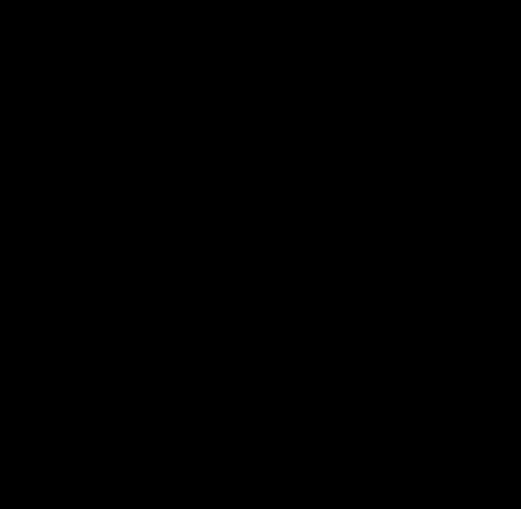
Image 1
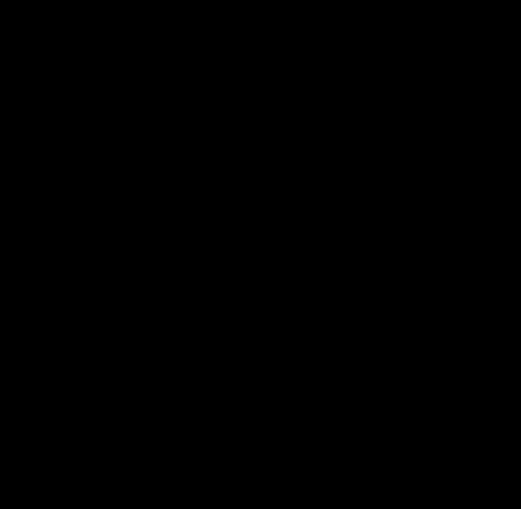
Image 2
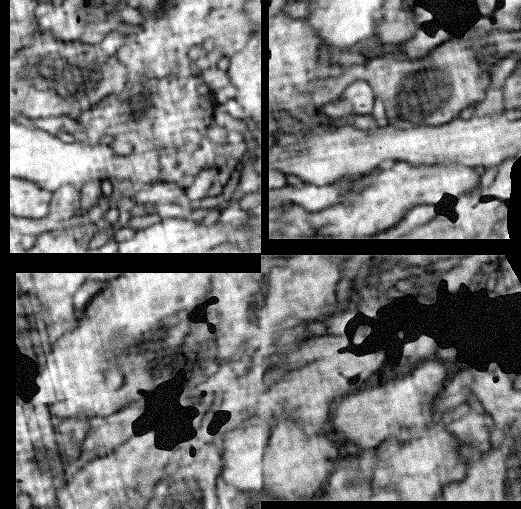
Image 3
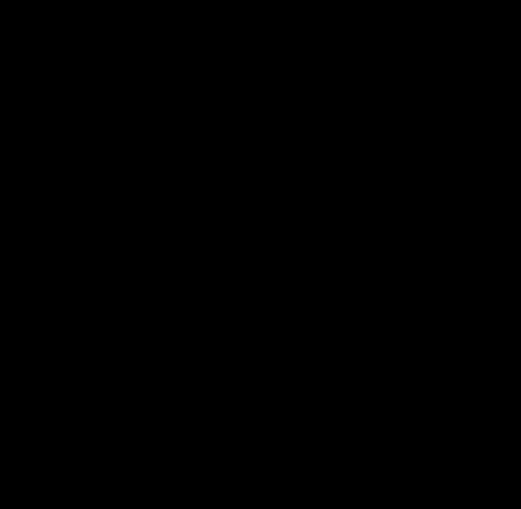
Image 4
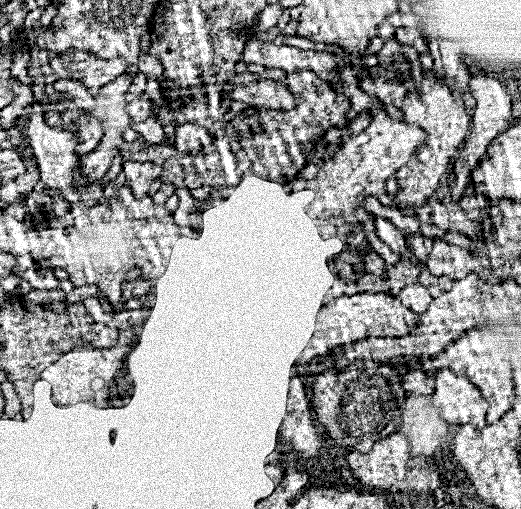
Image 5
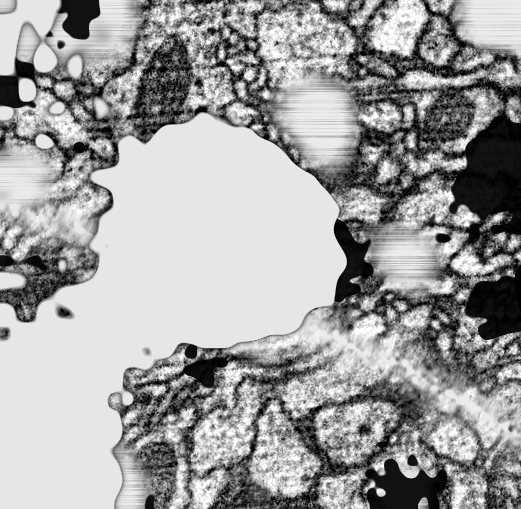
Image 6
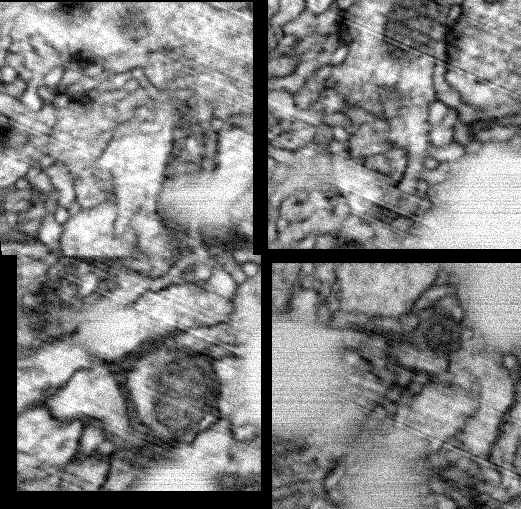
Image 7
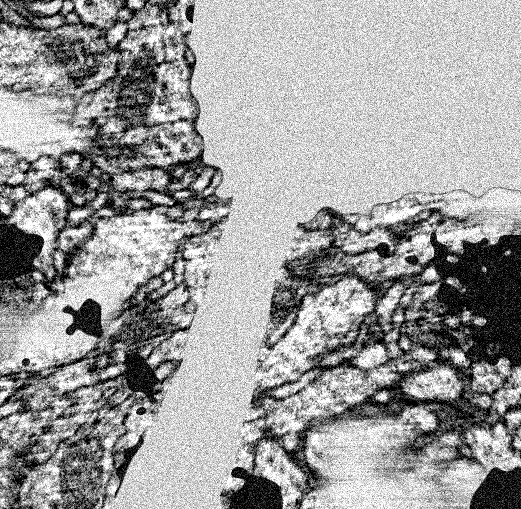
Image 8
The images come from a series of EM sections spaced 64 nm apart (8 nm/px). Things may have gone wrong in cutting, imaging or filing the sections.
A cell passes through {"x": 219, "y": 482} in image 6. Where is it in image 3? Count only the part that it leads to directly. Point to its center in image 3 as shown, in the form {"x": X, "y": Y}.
{"x": 231, "y": 501}

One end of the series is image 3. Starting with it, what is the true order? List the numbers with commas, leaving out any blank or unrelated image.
3, 8, 6, 5, 7

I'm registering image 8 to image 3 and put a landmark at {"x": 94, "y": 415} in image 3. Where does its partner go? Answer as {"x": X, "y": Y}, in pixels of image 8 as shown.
{"x": 28, "y": 376}

